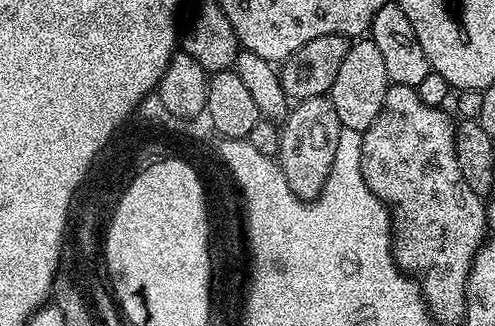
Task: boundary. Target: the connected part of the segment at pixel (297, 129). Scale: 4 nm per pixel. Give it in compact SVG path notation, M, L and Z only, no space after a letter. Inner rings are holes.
M319 96L299 101L290 111L281 127L279 154L276 157L290 190L297 199L313 201L327 188L338 138L343 132L331 97Z

